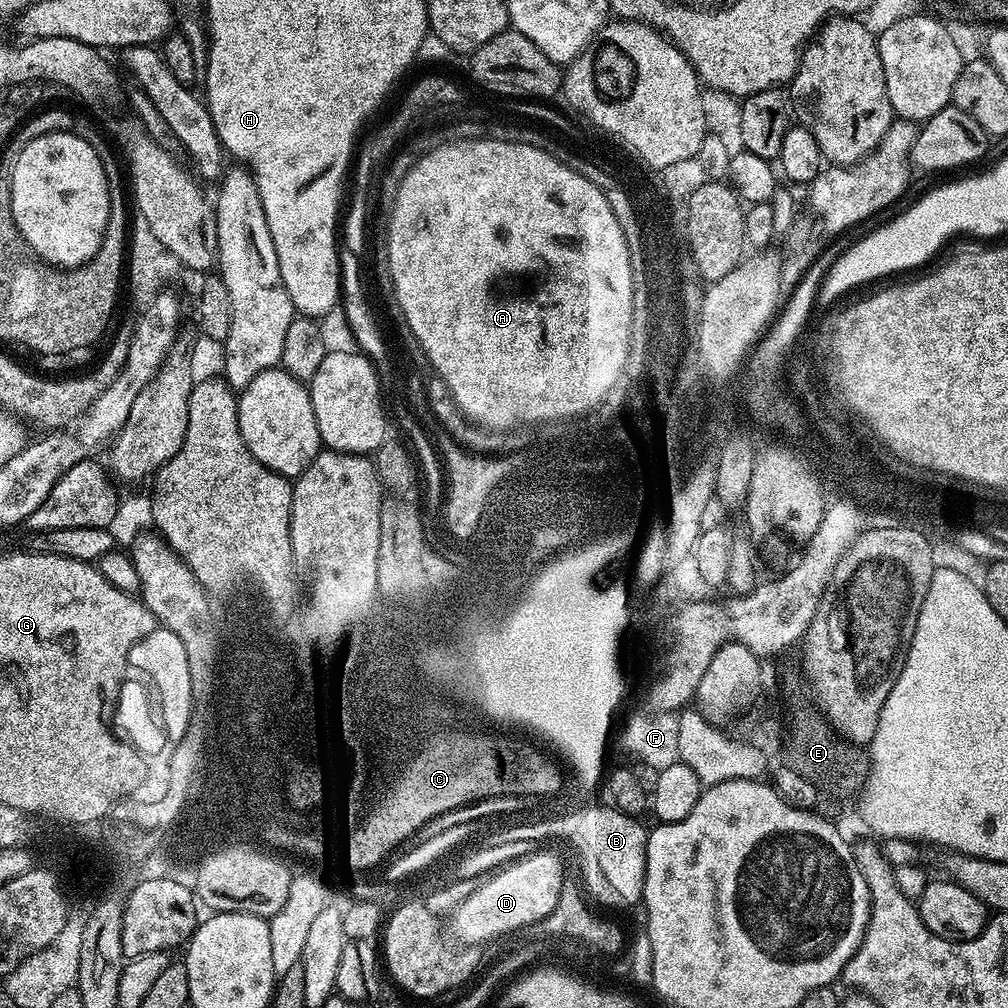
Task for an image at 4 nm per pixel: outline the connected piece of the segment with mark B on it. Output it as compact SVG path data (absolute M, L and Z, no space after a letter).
M591 806L584 808L584 815L576 821L576 832L580 847L594 855L613 887L628 900L639 905L644 899L644 879L646 878L646 846L648 845L647 827L640 825L635 816L627 816L613 808Z

